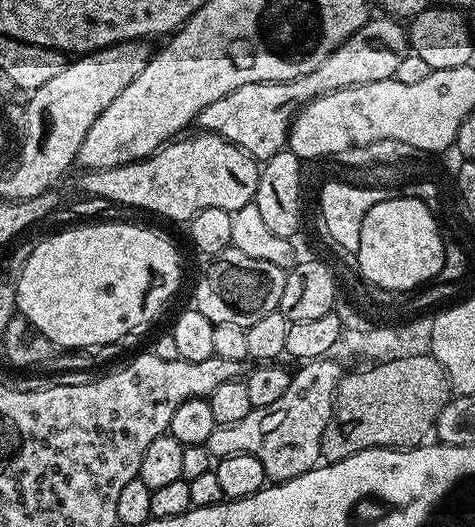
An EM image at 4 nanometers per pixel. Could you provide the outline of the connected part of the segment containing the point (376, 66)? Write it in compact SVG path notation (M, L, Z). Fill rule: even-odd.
M371 18L360 30L356 30L347 40L312 74L304 74L295 80L281 80L275 84L249 84L224 94L217 102L204 106L196 121L199 129L214 132L259 162L273 158L287 147L290 134L290 122L297 111L309 100L335 92L341 88L360 86L368 82L380 82L394 77L400 67L400 58L408 54L408 32L401 23L391 18Z

